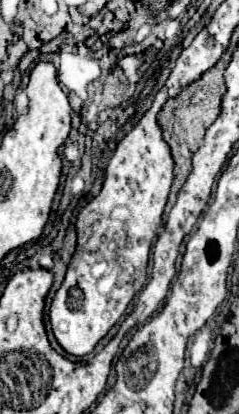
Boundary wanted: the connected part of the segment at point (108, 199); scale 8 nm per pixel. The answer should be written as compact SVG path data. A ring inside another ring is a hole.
M157 94L153 106L139 124L117 144L107 164L101 192L77 218L77 252L69 262L65 282L51 304L53 334L61 348L73 356L93 352L147 280L151 242L161 226L161 216L173 184L175 162L167 142L159 144L161 126L157 122L157 114L167 100L169 98L163 98L163 94ZM101 260L107 260L109 266L103 276L97 278L93 266Z

